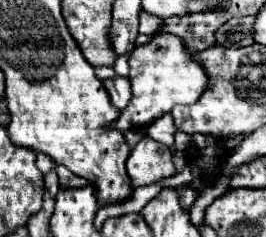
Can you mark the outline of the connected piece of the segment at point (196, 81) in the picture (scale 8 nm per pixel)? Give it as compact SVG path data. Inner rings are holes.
M157 32L151 42L137 46L135 52L129 56L129 82L133 88L133 98L125 110L121 110L121 116L113 122L117 130L129 130L131 126L147 126L161 118L163 114L171 112L177 104L193 104L201 98L203 90L207 88L207 72L203 70L203 64L195 60L197 52L187 50L183 46L183 40L175 34Z

